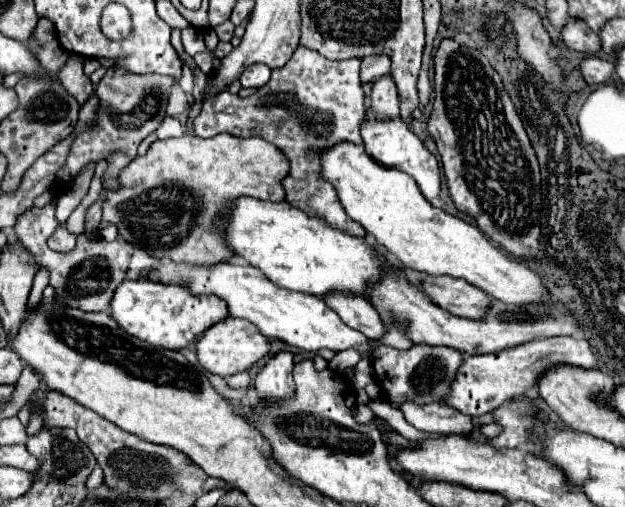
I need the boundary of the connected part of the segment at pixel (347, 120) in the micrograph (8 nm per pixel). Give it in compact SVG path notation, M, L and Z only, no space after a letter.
M298 46L282 68L272 70L268 84L248 98L222 90L216 98L206 100L202 112L194 118L194 134L200 138L212 138L228 132L240 138L260 136L276 144L290 160L290 176L282 180L286 202L310 216L324 218L334 228L342 228L352 236L366 236L364 228L346 216L332 184L320 178L318 156L310 156L310 152L324 152L338 142L362 144L360 124L366 120L366 106L358 74L358 58L332 62L314 50Z

